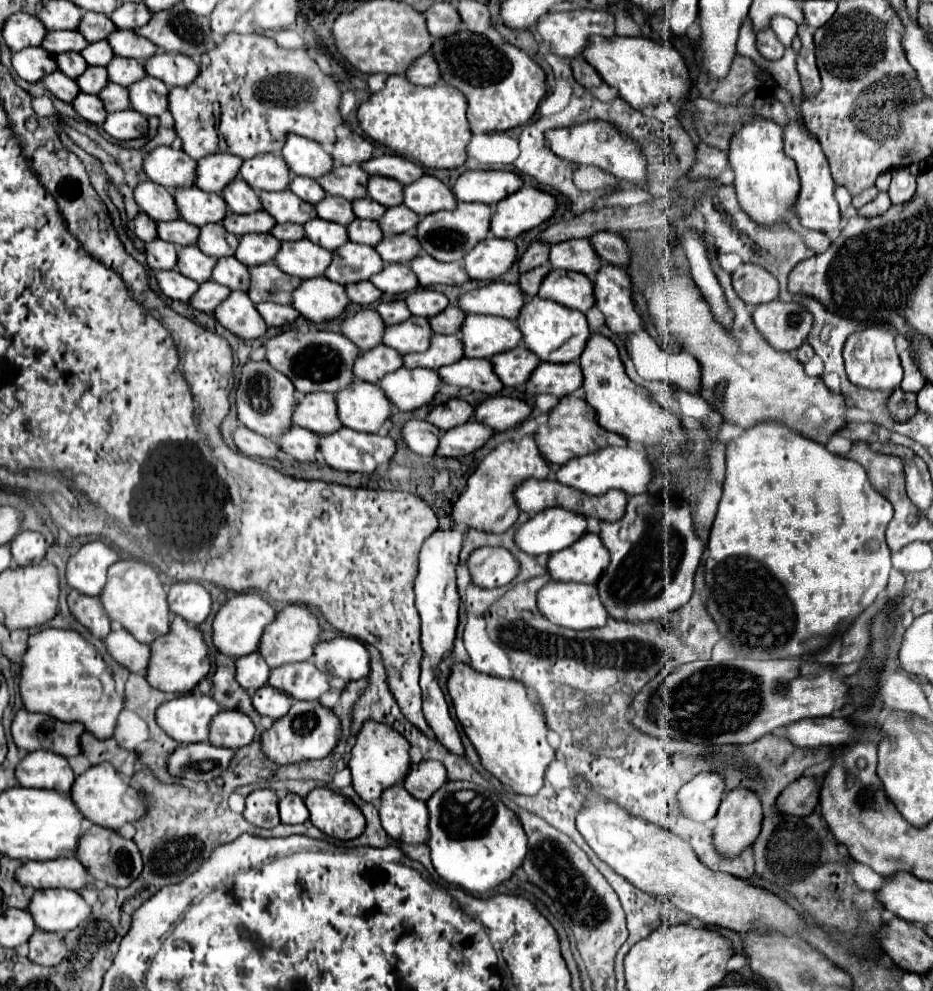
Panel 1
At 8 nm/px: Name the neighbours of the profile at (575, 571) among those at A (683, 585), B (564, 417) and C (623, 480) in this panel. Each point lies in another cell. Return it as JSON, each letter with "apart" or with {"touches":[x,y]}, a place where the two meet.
{"A":{"touches":[608,557]},"B":"apart","C":"apart"}

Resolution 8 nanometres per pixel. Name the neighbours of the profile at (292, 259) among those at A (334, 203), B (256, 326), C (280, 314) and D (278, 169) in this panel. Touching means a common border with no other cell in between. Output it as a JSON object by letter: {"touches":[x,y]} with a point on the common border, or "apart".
{"A":"apart","B":"apart","C":"apart","D":"apart"}

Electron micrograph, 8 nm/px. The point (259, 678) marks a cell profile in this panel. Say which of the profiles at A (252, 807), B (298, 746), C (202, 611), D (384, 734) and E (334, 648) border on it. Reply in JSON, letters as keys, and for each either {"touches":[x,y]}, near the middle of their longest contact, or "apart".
{"A":"apart","B":"apart","C":"apart","D":"apart","E":"apart"}

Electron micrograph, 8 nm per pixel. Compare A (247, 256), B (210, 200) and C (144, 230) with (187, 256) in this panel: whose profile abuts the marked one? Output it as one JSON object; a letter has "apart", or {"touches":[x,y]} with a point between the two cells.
{"A":"apart","B":"apart","C":"apart"}

